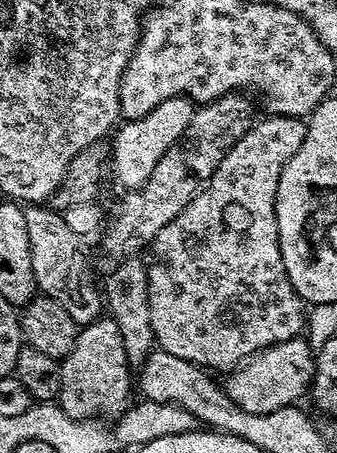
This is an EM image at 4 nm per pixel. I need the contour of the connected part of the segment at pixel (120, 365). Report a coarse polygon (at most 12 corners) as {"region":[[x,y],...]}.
{"region":[[115,319],[80,326],[59,368],[69,417],[111,421],[132,402]]}

